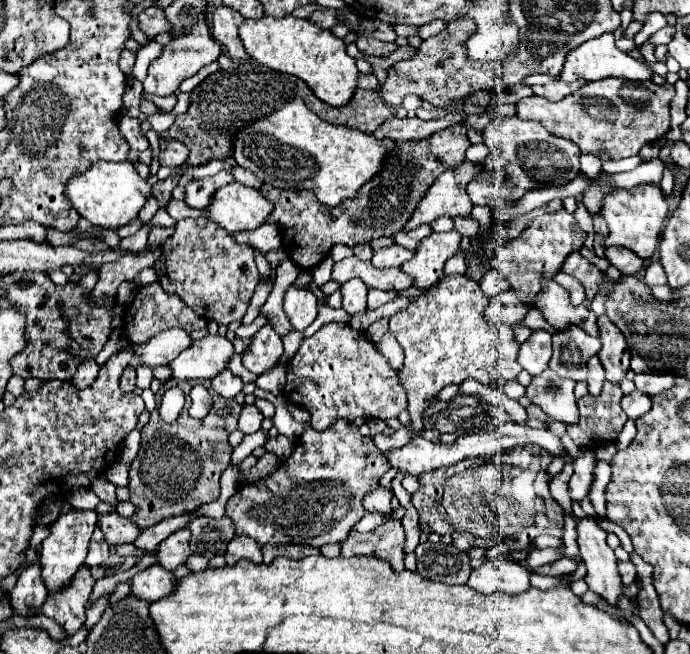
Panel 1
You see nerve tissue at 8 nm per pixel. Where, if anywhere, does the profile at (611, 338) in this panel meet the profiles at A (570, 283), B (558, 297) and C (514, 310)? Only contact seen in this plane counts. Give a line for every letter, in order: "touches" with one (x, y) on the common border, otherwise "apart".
A: apart
B: touches (597, 326)
C: apart

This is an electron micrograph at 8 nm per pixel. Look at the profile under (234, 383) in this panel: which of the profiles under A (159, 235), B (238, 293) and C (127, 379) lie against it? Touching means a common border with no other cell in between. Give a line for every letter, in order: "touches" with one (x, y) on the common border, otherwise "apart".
A: apart
B: apart
C: apart

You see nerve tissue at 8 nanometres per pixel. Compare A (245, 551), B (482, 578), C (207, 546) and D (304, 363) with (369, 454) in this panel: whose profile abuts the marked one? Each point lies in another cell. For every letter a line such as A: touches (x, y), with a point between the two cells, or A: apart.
A: touches (249, 537)
B: apart
C: touches (231, 522)
D: touches (330, 424)

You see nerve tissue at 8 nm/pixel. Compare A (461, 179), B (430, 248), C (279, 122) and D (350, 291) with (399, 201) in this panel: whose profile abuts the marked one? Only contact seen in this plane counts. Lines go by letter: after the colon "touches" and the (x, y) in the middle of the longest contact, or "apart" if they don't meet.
A: touches (430, 187)
B: apart
C: touches (343, 199)
D: apart

